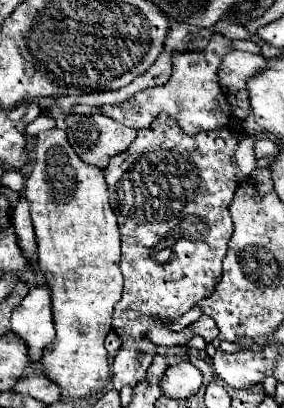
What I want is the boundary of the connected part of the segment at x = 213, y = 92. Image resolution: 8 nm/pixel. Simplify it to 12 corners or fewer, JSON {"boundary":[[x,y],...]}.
{"boundary":[[215,33],[173,57],[165,85],[103,113],[131,129],[159,113],[191,135],[231,117],[217,71],[235,47]]}

